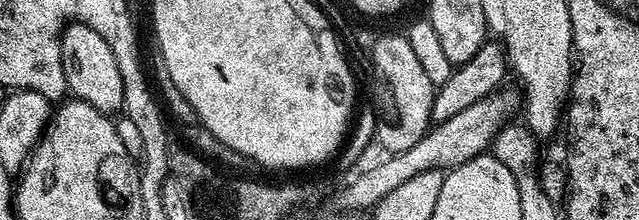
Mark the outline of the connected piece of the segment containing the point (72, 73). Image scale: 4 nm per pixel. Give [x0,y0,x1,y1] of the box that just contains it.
[60,23,126,115]

